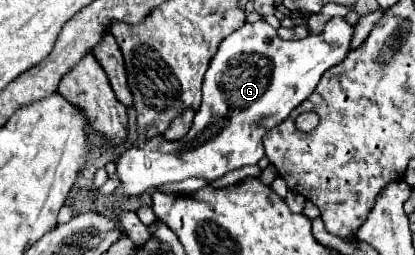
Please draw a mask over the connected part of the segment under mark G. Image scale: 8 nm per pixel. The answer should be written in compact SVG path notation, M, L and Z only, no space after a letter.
M334 16L326 22L324 30L320 34L310 34L304 40L298 42L284 42L278 38L276 30L260 22L246 22L240 30L224 38L220 44L216 56L210 62L210 68L204 76L202 84L202 104L196 112L194 124L190 132L176 142L164 142L162 136L156 136L148 140L144 148L128 148L116 162L118 176L120 176L120 188L114 192L116 196L140 196L146 190L166 184L166 182L180 182L186 178L204 178L208 182L222 178L226 172L242 168L246 164L258 164L258 160L264 156L262 136L276 124L288 118L288 114L304 102L320 82L322 74L340 64L346 54L350 52L350 42L354 36L354 26L344 16Z

